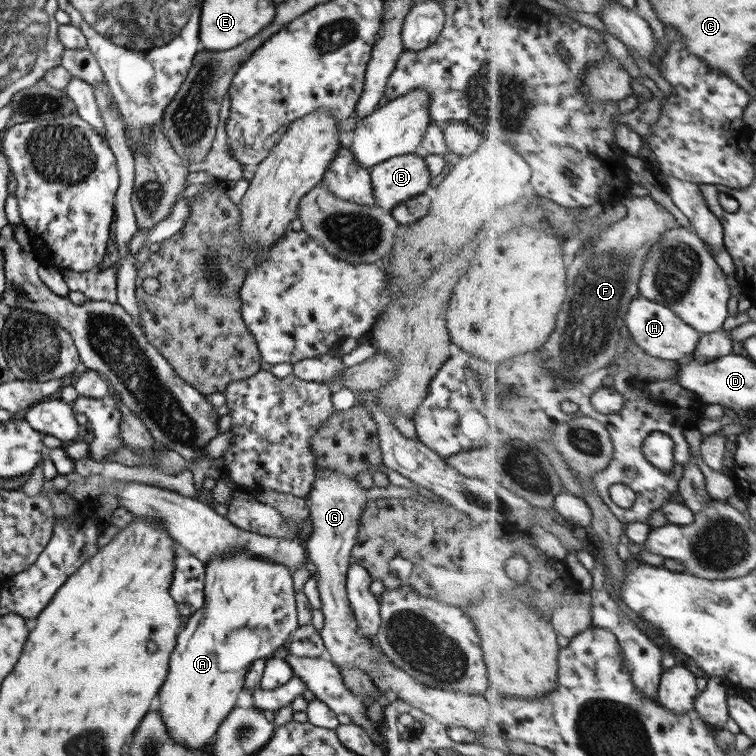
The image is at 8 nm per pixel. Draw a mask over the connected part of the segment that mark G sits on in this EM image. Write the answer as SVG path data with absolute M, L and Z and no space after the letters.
M315 471L315 480L305 497L309 508L308 518L311 520L312 531L305 541L308 566L312 569L316 579L317 591L320 599L320 611L323 615L323 626L318 632L321 643L329 652L333 665L339 667L357 667L360 672L370 676L375 689L390 693L390 698L407 702L410 706L421 710L425 715L437 720L447 728L467 728L470 732L481 736L490 727L500 723L499 705L490 705L483 694L438 690L424 687L409 675L404 674L390 662L379 648L376 640L365 640L357 632L357 620L346 597L346 572L351 561L350 554L353 545L357 543L357 523L363 505L371 499L379 498L407 498L418 495L416 487L387 487L373 486L369 490L361 488L353 479L347 479L332 471Z

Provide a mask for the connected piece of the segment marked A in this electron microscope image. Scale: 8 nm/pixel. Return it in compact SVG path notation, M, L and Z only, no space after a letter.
M243 550L229 552L223 558L215 556L205 562L203 596L201 608L187 617L185 626L175 637L166 678L154 703L168 738L193 753L199 752L202 745L211 743L221 722L236 707L237 694L244 688L244 675L250 664L258 658L275 655L279 646L298 627L290 571L275 562L251 558Z

